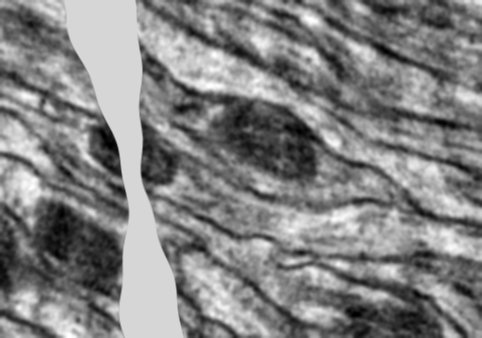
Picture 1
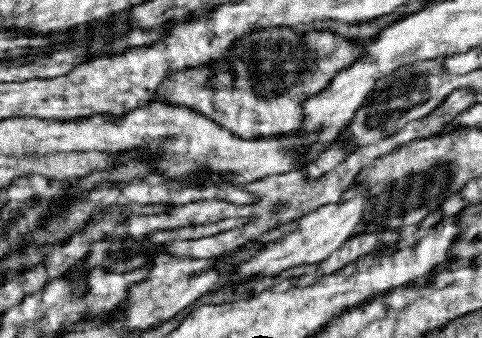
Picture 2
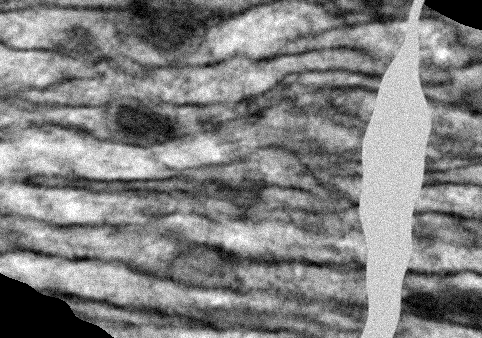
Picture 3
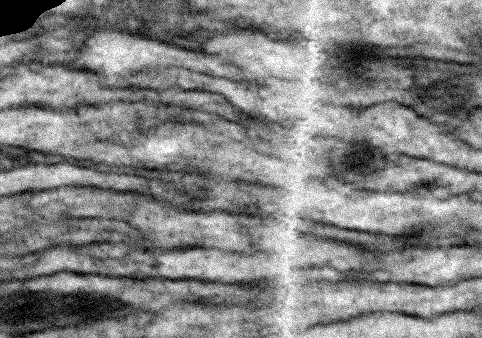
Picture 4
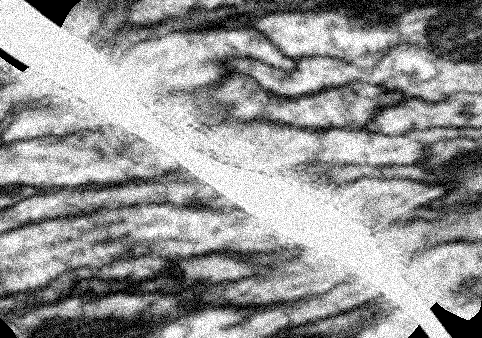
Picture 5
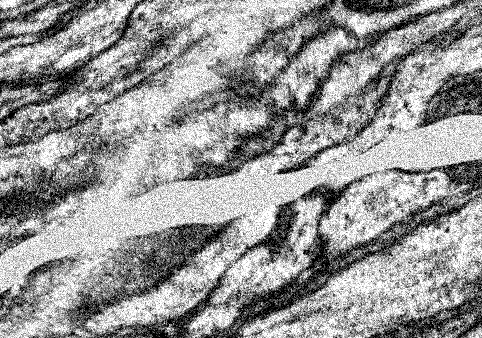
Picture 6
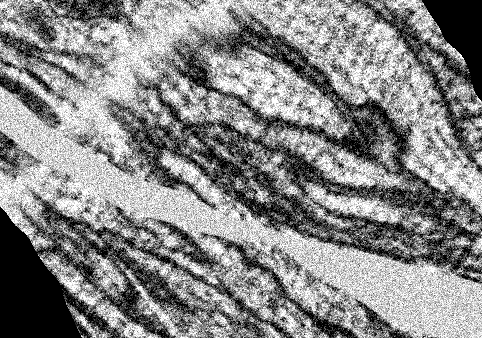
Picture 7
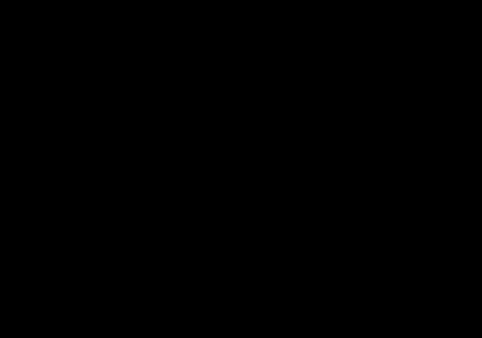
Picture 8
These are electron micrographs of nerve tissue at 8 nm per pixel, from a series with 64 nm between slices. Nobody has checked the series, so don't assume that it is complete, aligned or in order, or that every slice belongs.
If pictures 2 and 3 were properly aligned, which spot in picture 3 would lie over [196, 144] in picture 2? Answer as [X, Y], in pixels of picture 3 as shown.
[331, 159]

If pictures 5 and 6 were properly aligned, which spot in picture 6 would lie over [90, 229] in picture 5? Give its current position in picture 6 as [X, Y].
[72, 171]

